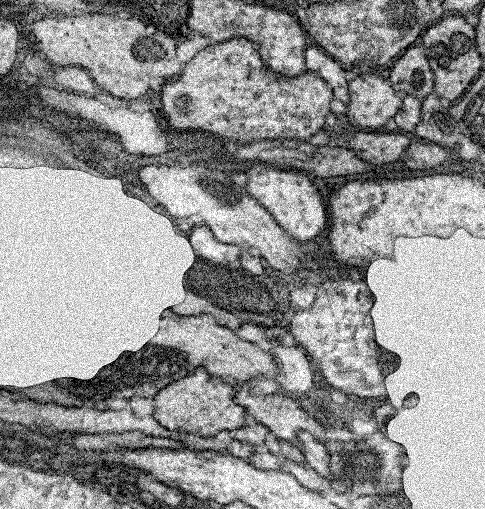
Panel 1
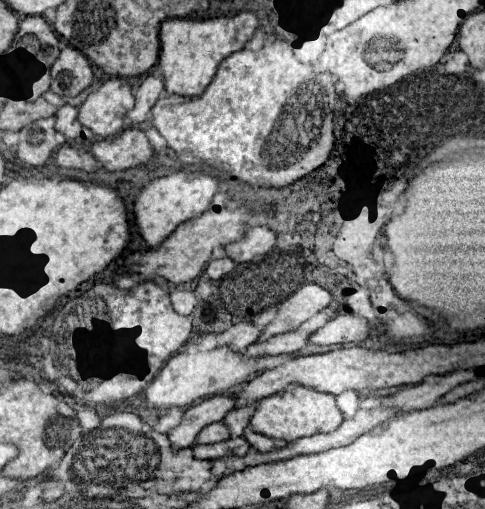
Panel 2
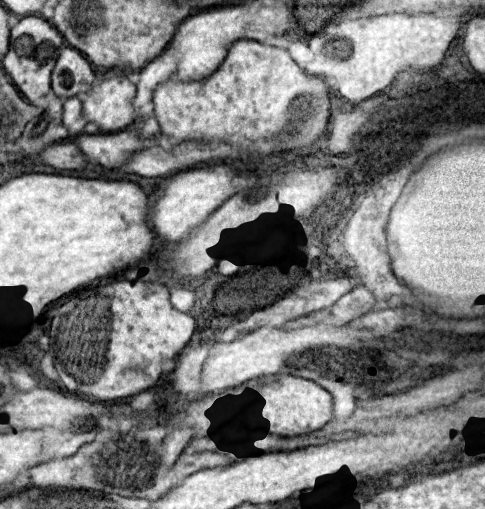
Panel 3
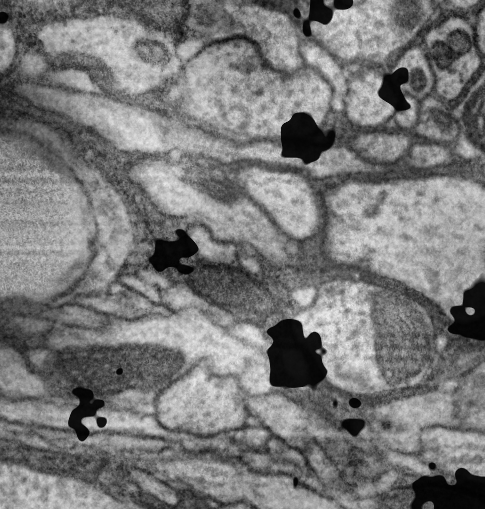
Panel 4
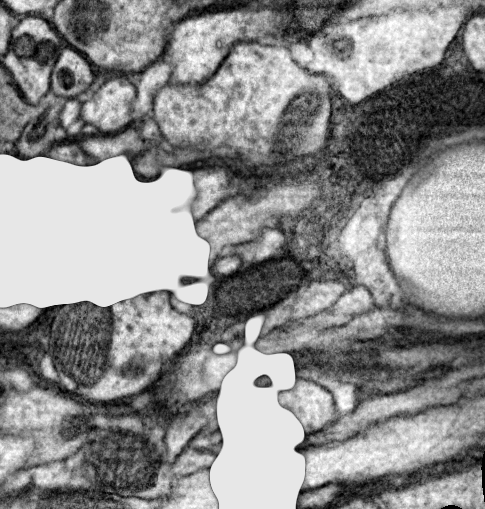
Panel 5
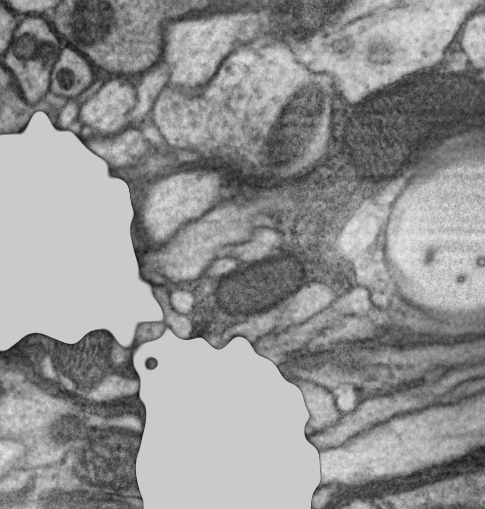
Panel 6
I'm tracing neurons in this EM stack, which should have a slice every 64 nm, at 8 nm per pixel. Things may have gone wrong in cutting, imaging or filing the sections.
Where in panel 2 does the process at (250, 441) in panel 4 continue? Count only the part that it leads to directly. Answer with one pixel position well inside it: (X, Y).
(240, 419)

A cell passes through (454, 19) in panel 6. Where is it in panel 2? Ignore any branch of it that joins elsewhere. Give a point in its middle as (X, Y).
(383, 47)

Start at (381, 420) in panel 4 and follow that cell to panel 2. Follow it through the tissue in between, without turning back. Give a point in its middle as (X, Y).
(44, 427)

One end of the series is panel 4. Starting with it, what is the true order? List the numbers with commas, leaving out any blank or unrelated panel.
4, 1, 3, 5, 6, 2

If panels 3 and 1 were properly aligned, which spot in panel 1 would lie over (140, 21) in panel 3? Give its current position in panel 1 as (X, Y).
(344, 21)

